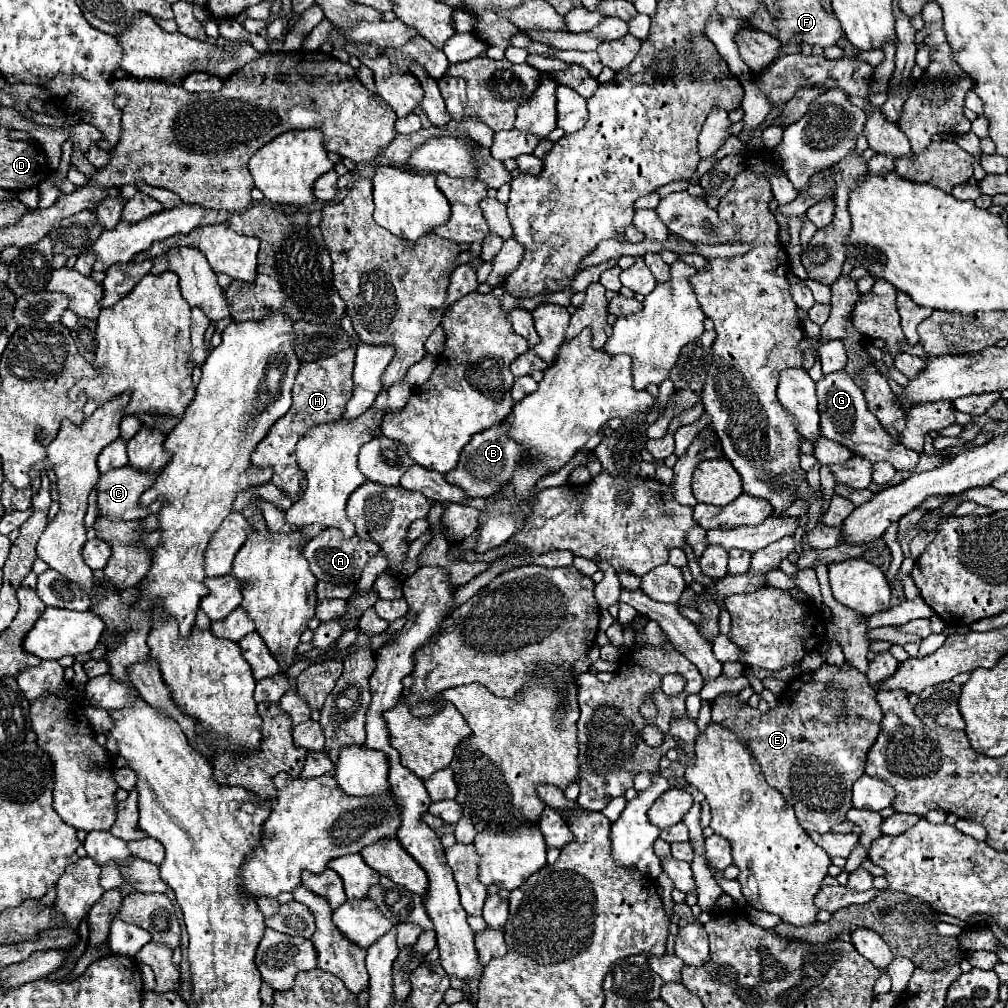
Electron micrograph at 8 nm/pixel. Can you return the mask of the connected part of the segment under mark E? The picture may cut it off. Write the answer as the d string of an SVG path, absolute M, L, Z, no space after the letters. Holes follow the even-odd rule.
M848 662L840 666L828 666L824 664L816 672L800 674L794 678L794 682L788 684L784 694L778 698L778 706L762 714L758 708L750 708L748 704L742 704L738 700L738 694L720 694L712 700L712 720L724 724L736 736L742 738L742 742L752 748L752 756L762 766L766 782L776 788L784 800L794 808L798 824L806 832L818 832L826 834L834 824L844 822L846 812L852 808L852 784L864 774L864 764L870 746L876 740L876 734L880 730L882 710L876 702L876 690L866 682L866 676L858 672ZM826 688L838 688L844 692L844 710L836 712L830 706L824 706L822 696Z

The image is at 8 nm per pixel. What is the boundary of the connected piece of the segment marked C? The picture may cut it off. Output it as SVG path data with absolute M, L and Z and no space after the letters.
M122 466L100 476L98 482L98 516L120 520L142 520L162 508L162 498L150 506L140 504L140 496L154 484L158 474L150 476L138 468Z

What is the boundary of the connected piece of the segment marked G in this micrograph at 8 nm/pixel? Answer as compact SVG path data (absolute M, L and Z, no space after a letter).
M846 370L824 374L816 382L818 410L820 410L820 430L822 436L850 448L856 456L862 456L870 462L886 460L896 470L914 470L918 464L918 452L904 448L900 442L894 442L892 436L882 428L878 418L868 410L862 388L850 378Z

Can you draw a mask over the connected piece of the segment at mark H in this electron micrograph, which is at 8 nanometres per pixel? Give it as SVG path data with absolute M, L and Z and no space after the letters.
M342 350L334 356L320 358L314 362L302 362L294 388L292 388L292 406L286 416L282 416L268 432L268 436L258 444L252 454L252 464L258 468L272 466L274 468L274 484L286 494L296 498L300 490L300 480L304 472L296 462L296 442L316 424L338 420L346 408L346 402L352 398L352 368L354 368L354 350Z

